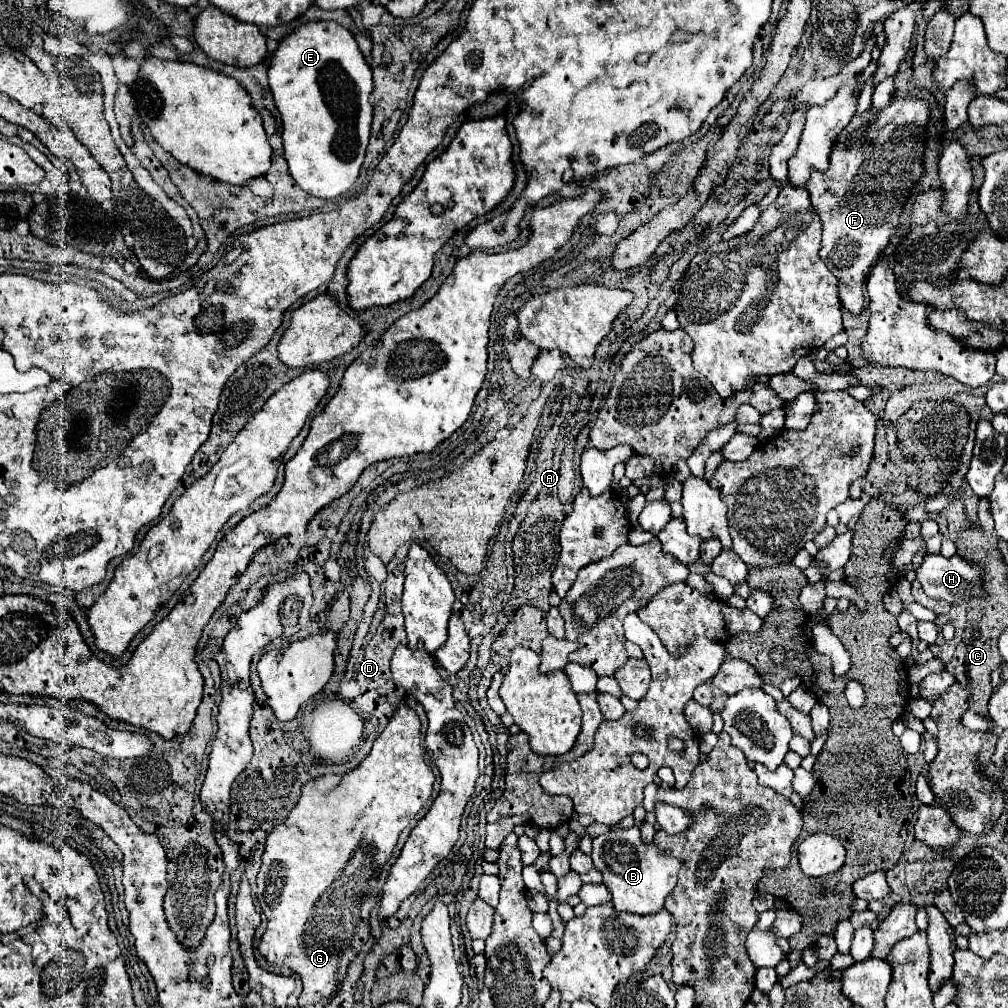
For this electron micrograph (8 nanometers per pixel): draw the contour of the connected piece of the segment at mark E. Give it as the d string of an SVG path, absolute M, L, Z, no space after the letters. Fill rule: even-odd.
M306 22L286 36L272 56L268 70L270 90L274 94L276 108L284 126L284 152L290 166L290 174L296 184L318 198L330 200L348 192L364 162L364 152L370 138L372 124L372 70L366 64L350 30L336 22Z

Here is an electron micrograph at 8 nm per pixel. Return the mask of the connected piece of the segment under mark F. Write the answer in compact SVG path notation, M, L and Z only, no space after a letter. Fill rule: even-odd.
M914 96L896 98L890 106L882 108L876 118L872 118L870 112L866 112L864 118L872 120L872 124L848 124L832 148L830 168L824 174L812 174L806 186L824 226L818 256L840 282L842 306L856 316L864 310L862 286L868 272L890 238L898 232L898 190L910 188L922 176L930 106ZM898 166L910 166L912 176L902 174Z

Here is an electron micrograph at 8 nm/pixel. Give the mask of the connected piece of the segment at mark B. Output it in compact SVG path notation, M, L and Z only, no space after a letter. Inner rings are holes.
M636 826L628 830L606 832L594 838L592 860L604 876L604 886L612 894L614 908L618 912L642 916L656 914L664 908L664 900L674 890L676 876L682 866L682 862L676 856L662 852L656 844L644 844L640 838L640 830Z

